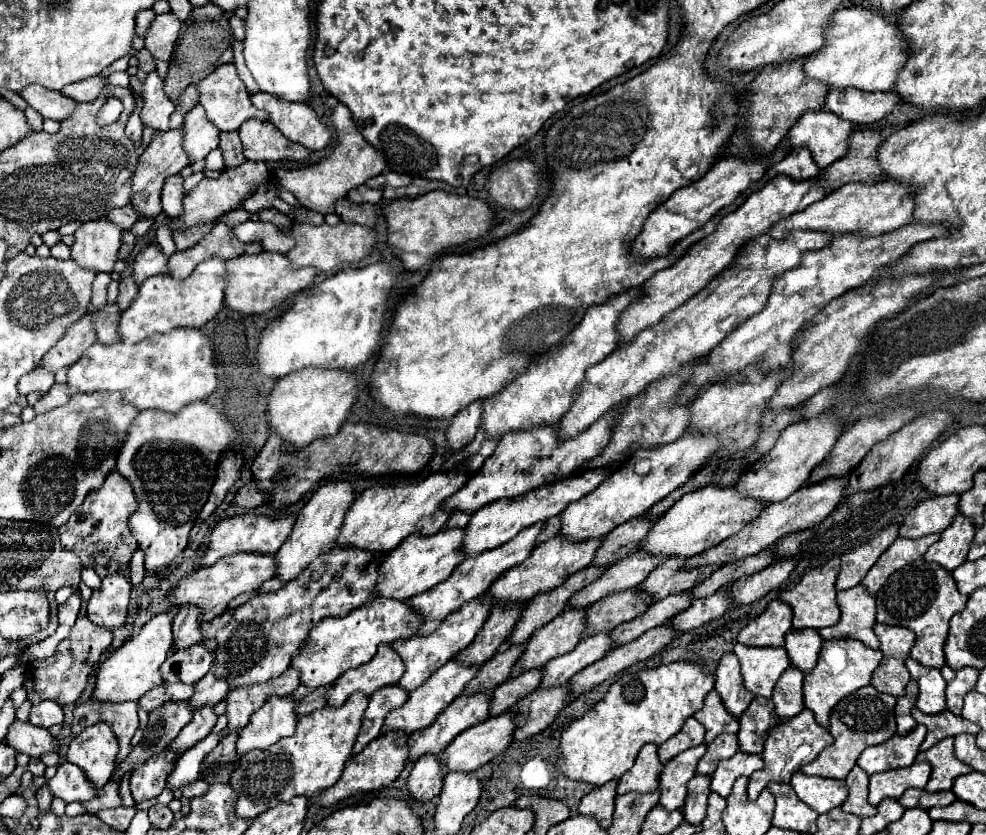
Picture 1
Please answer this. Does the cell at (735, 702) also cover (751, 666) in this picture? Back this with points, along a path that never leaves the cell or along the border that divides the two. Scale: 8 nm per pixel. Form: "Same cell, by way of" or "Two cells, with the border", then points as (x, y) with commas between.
Two cells, with the border (733, 651), (741, 664), (744, 686), (755, 697)

